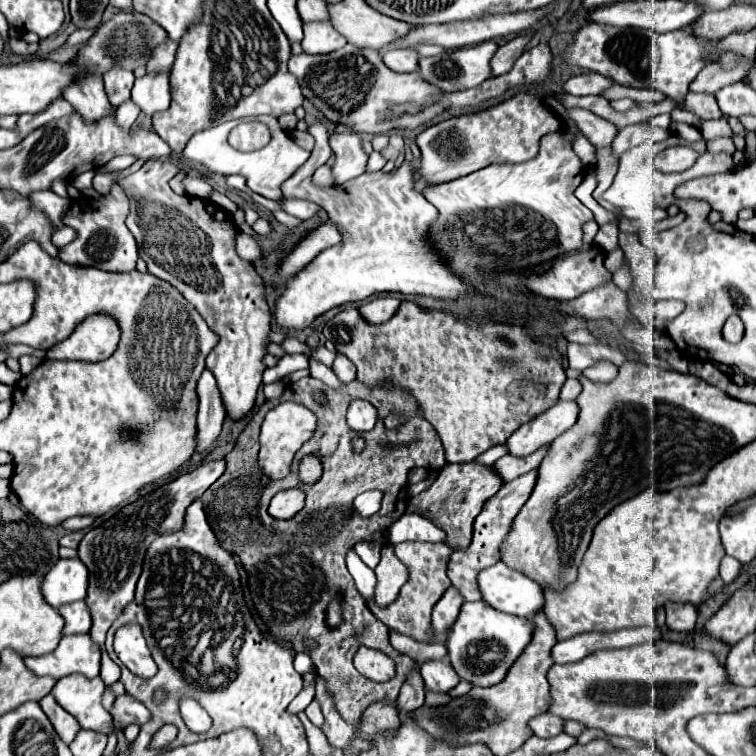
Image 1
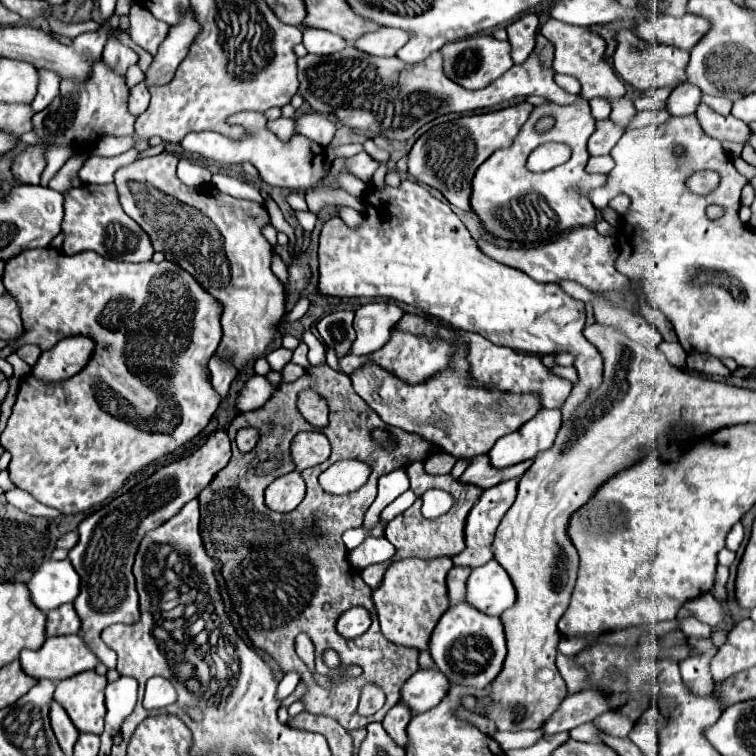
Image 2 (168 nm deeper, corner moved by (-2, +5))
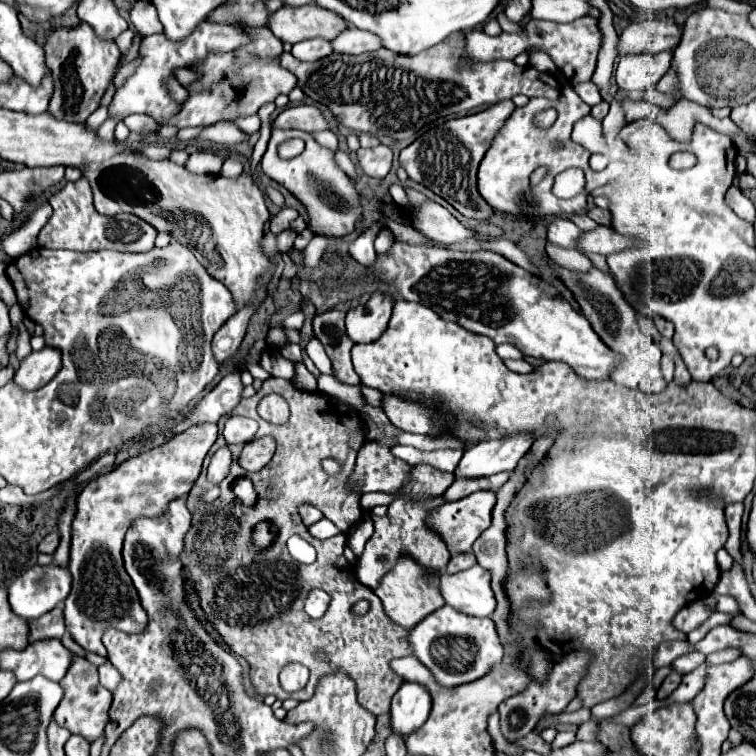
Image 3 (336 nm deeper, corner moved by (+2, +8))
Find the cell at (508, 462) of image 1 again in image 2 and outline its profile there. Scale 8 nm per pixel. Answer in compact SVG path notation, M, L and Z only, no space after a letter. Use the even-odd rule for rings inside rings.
M479 455L479 457L471 459L471 465L467 467L467 471L459 479L465 483L489 489L489 487L499 485L501 481L519 479L531 465L533 465L533 461L523 461L521 465L513 465L509 469L493 469L493 465L489 465L489 457Z

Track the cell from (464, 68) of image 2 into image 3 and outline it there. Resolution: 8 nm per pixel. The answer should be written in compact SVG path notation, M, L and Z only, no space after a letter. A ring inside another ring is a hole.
M581 16L573 22L559 24L559 22L545 22L545 20L529 20L521 32L501 32L499 36L487 36L485 32L473 30L467 34L467 54L473 60L489 62L497 58L513 60L521 52L531 52L531 50L541 50L551 56L551 60L557 64L557 68L567 76L571 84L587 82L591 80L595 66L597 66L597 56L601 50L603 34L599 30L599 20L593 16Z

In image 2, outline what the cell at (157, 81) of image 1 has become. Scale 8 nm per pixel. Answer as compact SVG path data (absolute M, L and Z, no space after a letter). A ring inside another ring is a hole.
M191 11L185 13L181 23L171 27L167 39L161 43L157 55L153 57L153 63L149 65L149 69L145 73L147 87L151 87L151 85L167 85L169 81L173 81L177 65L183 61L183 57L189 51L191 41L199 33L197 27L199 25L193 19Z

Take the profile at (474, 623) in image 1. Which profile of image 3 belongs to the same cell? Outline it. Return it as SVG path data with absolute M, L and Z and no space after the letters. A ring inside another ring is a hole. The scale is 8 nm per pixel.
M443 606L423 618L417 626L413 626L413 630L409 630L407 638L413 656L431 670L441 686L447 688L473 682L503 660L503 646L495 632L493 620L465 616L449 606Z

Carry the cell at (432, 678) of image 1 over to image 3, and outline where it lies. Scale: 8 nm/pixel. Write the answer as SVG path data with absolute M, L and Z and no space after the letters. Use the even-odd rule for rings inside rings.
M403 682L391 700L389 726L395 734L407 738L421 728L431 712L431 696L425 686L415 682Z

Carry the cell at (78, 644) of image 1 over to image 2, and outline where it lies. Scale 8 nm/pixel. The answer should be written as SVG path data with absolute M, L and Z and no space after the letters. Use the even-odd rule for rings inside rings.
M81 635L47 637L41 649L21 651L19 661L27 675L51 681L73 677L81 671L95 669L101 663Z

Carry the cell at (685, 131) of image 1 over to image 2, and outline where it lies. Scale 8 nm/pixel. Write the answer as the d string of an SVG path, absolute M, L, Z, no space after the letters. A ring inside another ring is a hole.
M683 83L677 89L673 89L673 93L669 95L667 111L675 117L687 117L695 111L699 99L701 99L701 89L697 89L695 85Z

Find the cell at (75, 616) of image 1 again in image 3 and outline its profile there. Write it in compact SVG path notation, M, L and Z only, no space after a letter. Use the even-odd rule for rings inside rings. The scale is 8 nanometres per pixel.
M51 610L49 614L43 614L41 618L35 618L29 624L29 642L45 640L45 638L61 638L65 634L65 622L63 622L63 610Z

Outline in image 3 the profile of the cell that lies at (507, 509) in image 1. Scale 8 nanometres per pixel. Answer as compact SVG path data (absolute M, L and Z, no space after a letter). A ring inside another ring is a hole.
M475 492L463 500L457 502L447 502L437 508L433 508L427 514L427 526L429 530L437 532L445 546L449 546L451 554L461 554L461 552L471 552L473 542L491 526L491 510L495 506L495 492Z

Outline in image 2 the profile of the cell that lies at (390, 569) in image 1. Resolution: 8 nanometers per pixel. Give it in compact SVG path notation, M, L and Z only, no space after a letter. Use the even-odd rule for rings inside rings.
M413 463L407 467L407 475L411 479L411 491L421 497L427 489L445 489L449 491L453 497L455 497L455 505L451 507L449 513L441 515L439 519L425 519L421 515L421 499L417 499L413 503L413 507L409 507L405 513L401 513L399 517L395 517L393 521L389 521L387 525L387 531L385 531L385 537L395 545L395 555L391 561L385 561L385 563L377 563L377 565L369 565L361 571L361 577L363 581L371 587L371 589L377 589L377 585L381 585L383 581L383 575L385 575L385 569L389 569L389 565L393 561L401 561L401 559L411 559L411 557L419 557L419 559L435 559L435 557L441 557L441 555L457 555L461 553L461 549L465 549L465 517L469 515L469 509L473 509L473 505L479 501L483 489L477 487L477 485L469 485L469 483L463 483L459 479L455 479L453 475L427 475L425 469L423 469L423 463Z

